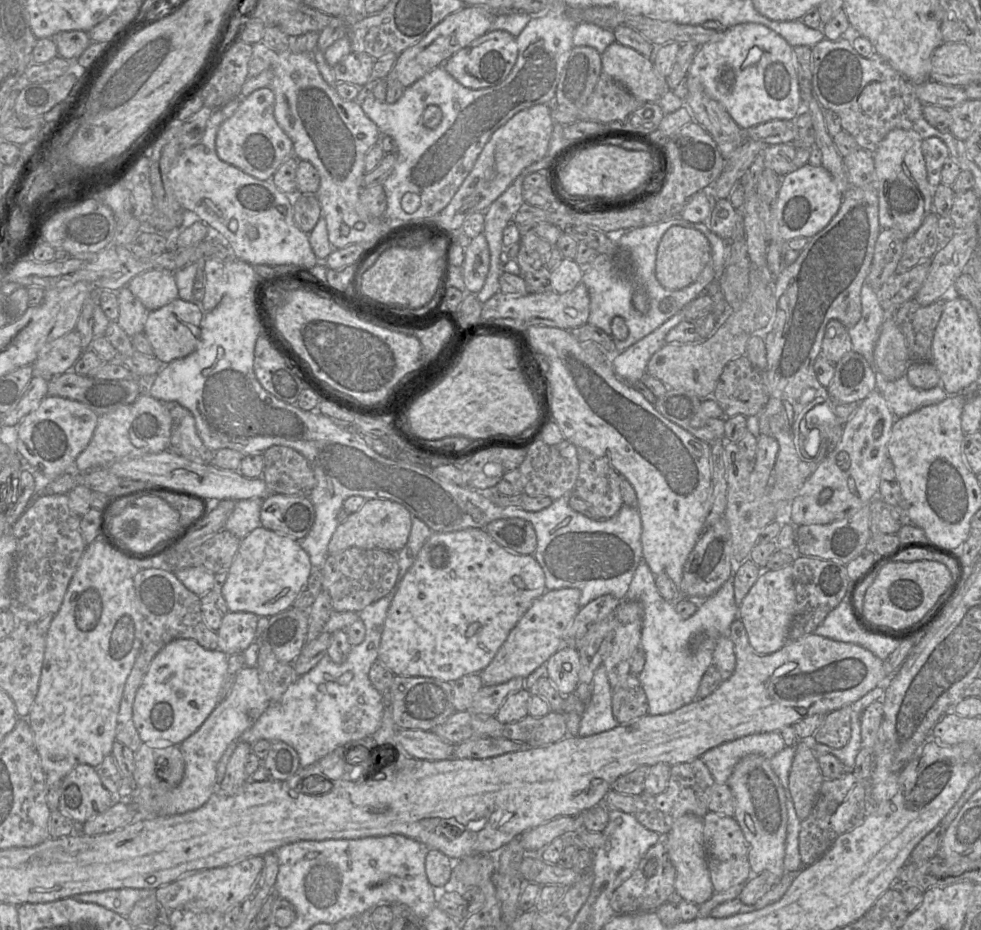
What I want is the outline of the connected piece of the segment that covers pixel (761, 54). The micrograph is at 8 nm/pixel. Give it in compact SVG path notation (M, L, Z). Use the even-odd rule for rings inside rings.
M743 23L726 28L719 40L700 46L687 77L698 78L705 93L719 102L743 130L772 120L794 120L802 110L793 47L761 24Z

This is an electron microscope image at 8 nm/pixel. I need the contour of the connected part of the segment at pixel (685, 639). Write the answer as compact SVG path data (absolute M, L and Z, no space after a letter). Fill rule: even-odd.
M642 558L624 599L637 601L643 608L640 648L645 654L645 665L638 675L638 679L647 698L648 715L668 714L697 699L702 676L713 664L713 652L718 639L722 636L729 636L730 625L738 618L739 606L734 599L733 580L734 576L731 574L731 577L714 595L699 602L699 607L694 615L684 619L676 612L674 604L666 601L660 595L656 588L655 575ZM694 639L698 641L698 648L695 652L690 649Z

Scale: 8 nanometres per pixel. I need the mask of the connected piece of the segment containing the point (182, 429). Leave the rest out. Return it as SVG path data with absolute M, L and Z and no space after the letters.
M176 401L165 403L172 418L169 449L173 453L200 464L212 464L214 453L201 440L193 414Z

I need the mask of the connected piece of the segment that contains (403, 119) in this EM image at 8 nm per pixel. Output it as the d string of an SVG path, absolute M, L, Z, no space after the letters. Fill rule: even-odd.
M568 8L565 12L533 16L516 37L516 63L500 84L470 89L456 81L441 65L405 88L395 103L380 101L372 93L360 104L381 134L394 138L399 150L394 169L382 184L387 198L386 219L419 221L431 219L440 213L499 127L521 110L538 104L556 104L557 84L573 48L573 32L578 23L569 17ZM429 105L436 105L442 110L442 121L434 129L423 124L422 115Z

